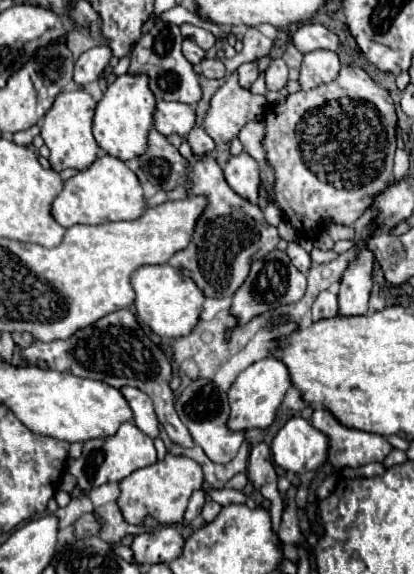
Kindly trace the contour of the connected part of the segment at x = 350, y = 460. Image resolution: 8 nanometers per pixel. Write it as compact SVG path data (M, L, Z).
M316 408L310 422L328 436L326 462L334 468L360 468L370 462L382 462L392 450L384 436L346 428L324 408Z

